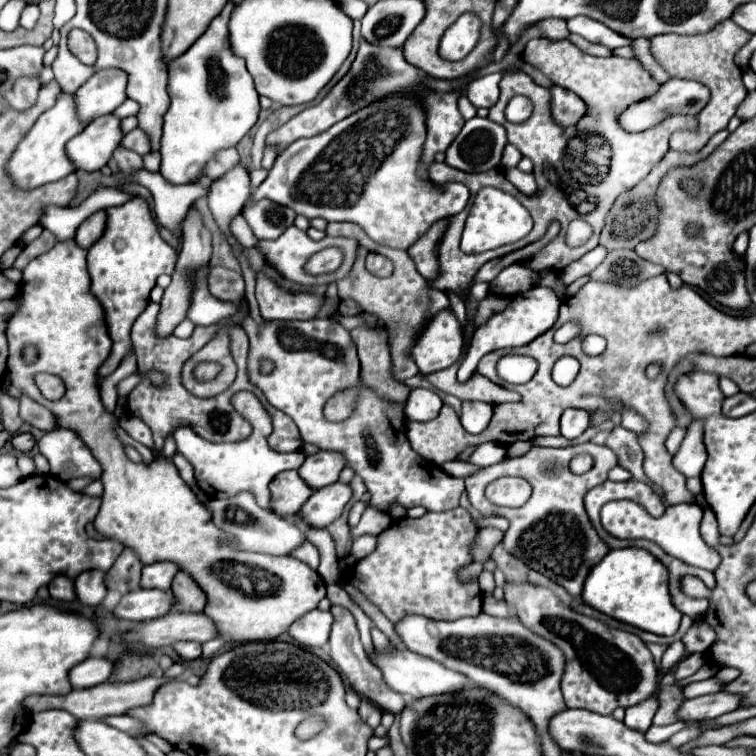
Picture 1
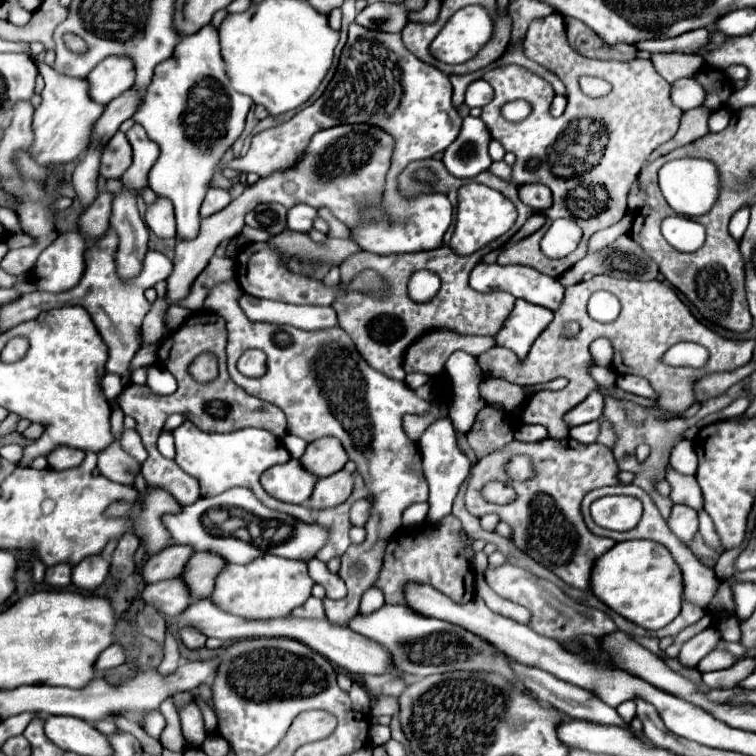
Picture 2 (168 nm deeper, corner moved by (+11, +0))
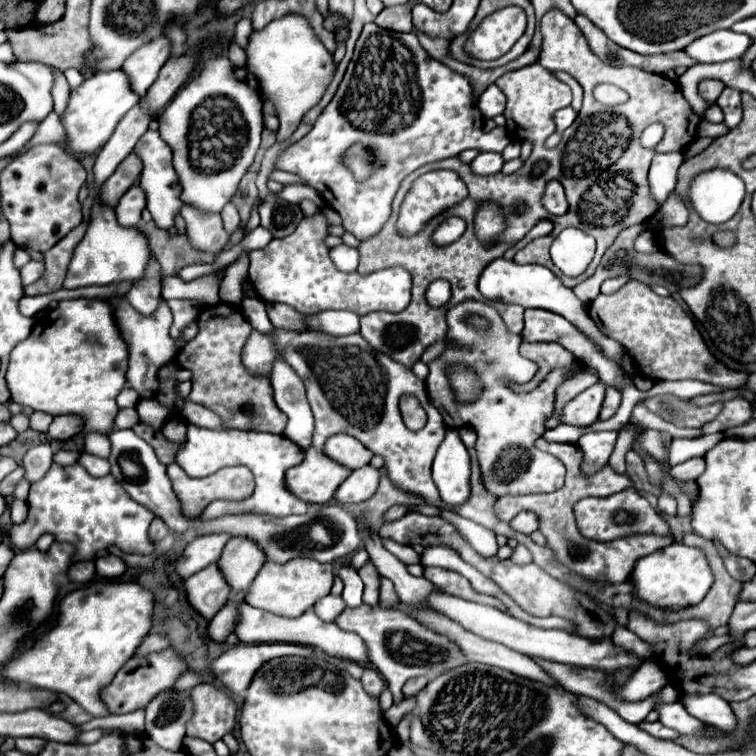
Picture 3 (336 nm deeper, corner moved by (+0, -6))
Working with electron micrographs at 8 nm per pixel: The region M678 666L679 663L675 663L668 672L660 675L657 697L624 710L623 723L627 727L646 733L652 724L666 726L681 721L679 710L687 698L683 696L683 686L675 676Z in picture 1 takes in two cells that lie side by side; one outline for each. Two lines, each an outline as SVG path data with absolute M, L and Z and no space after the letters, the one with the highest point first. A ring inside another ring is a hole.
M675 663L668 669L668 672L660 675L659 692L656 697L659 706L653 717L653 724L656 726L666 726L681 721L679 710L687 698L683 696L683 686L680 685L680 680L676 679L675 676L678 666L679 663Z
M657 698L642 701L638 705L626 708L623 723L641 733L646 733L648 728L653 724L653 717L658 709L659 702Z

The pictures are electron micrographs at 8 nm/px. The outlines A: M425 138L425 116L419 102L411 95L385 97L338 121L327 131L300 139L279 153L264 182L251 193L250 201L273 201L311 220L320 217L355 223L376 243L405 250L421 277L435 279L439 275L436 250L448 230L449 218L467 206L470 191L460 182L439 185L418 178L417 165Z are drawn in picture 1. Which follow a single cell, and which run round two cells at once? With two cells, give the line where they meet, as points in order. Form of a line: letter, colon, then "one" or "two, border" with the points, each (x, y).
A: two, border (448, 218), (446, 216), (439, 218), (404, 249)

